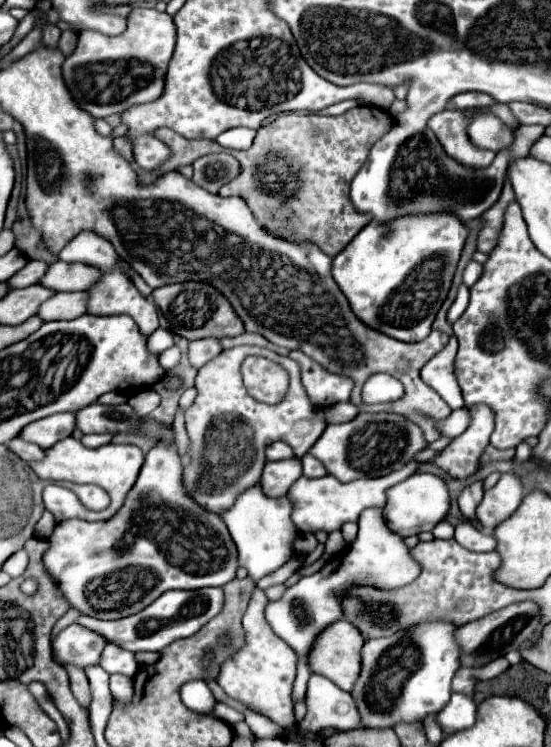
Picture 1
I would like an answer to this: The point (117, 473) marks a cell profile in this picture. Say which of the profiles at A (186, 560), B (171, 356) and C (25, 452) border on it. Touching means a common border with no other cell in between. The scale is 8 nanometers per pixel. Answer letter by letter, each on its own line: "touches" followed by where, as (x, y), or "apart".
A: touches (124, 498)
B: apart
C: touches (39, 459)

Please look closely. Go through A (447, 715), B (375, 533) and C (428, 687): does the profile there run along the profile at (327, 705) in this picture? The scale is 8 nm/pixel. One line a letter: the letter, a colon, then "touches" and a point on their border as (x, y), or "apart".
A: apart
B: touches (306, 685)
C: touches (357, 709)

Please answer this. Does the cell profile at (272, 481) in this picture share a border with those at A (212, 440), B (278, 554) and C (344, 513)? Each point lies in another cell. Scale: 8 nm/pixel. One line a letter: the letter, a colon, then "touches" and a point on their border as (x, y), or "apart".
A: touches (262, 471)
B: touches (267, 494)
C: touches (293, 483)

